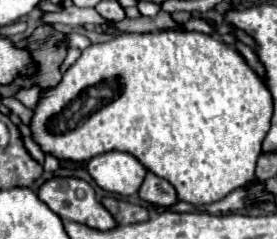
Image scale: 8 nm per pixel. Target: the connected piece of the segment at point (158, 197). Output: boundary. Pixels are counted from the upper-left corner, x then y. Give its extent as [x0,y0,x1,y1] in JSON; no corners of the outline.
[138,171,178,205]

